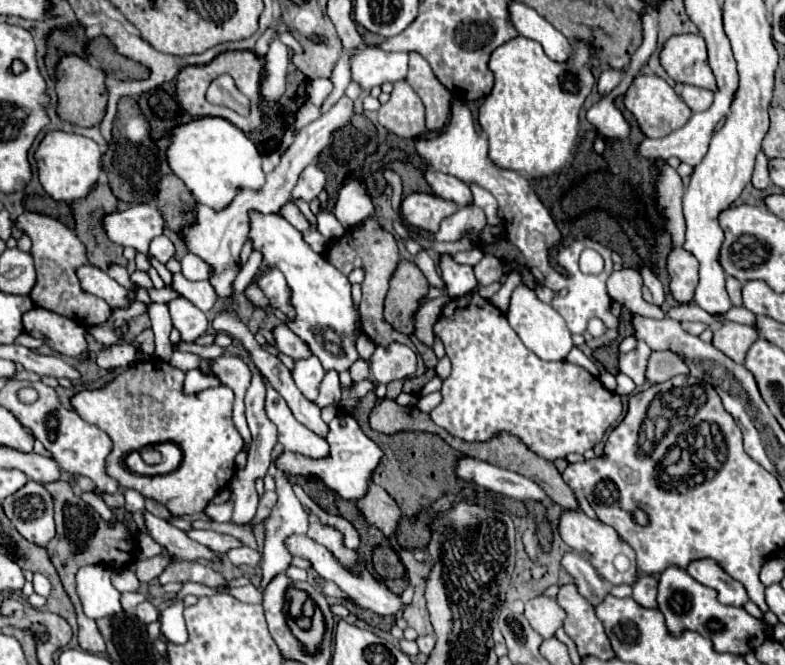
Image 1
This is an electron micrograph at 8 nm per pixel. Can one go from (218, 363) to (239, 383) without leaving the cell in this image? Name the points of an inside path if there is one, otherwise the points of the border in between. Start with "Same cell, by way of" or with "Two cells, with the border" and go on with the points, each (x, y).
Same cell, by way of (234, 368)

